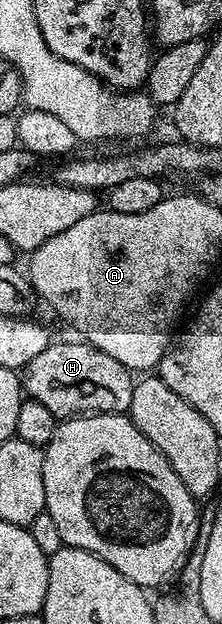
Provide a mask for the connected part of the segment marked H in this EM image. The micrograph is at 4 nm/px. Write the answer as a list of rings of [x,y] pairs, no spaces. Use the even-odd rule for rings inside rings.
[[[75,341],[76,343],[56,343],[49,342],[46,349],[42,349],[42,353],[38,353],[38,357],[34,357],[34,361],[30,361],[28,366],[22,371],[22,391],[27,398],[38,401],[38,405],[46,405],[46,409],[50,409],[50,413],[54,413],[57,420],[63,421],[72,418],[73,415],[118,415],[127,412],[130,405],[130,397],[132,396],[132,384],[134,382],[133,372],[122,366],[118,361],[114,361],[114,357],[110,357],[110,353],[102,353],[102,349],[93,347],[92,344],[83,341]]]

